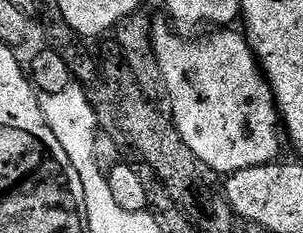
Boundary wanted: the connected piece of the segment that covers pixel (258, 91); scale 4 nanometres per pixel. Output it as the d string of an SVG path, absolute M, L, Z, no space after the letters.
M155 20L152 25L152 47L156 51L156 63L160 63L160 75L166 88L165 100L170 100L169 116L174 122L180 139L184 139L184 143L188 143L188 151L192 151L192 155L196 155L196 159L200 159L200 163L204 163L213 173L219 175L229 175L257 165L275 164L281 158L278 156L282 153L282 141L284 145L284 129L280 124L280 114L278 112L278 104L274 101L274 92L271 91L270 84L266 82L262 66L258 64L258 58L251 51L249 41L246 40L241 32L233 33L235 30L230 27L222 27L217 31L207 32L210 34L207 37L200 38L199 41L189 41L188 38L181 37L177 33L177 31L179 32L177 28L174 29L169 29L164 22Z

